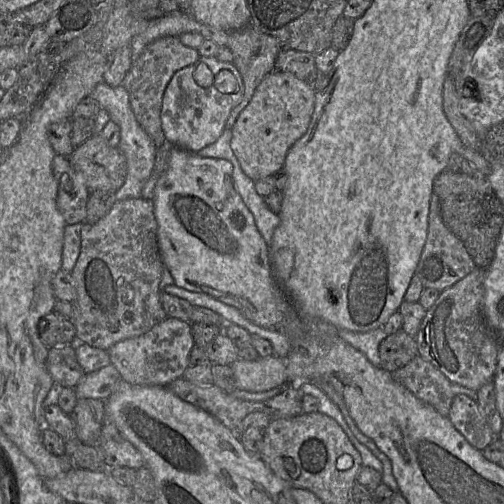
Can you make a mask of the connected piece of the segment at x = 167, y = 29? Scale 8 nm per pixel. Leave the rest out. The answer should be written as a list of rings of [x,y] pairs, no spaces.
[[[172,12],[150,21],[149,26],[130,42],[132,63],[144,48],[153,41],[165,37],[178,37],[187,32],[200,32],[201,24],[187,13]]]

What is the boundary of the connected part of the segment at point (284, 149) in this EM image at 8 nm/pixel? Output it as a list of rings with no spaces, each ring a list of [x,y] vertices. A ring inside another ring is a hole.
[[[274,70],[257,86],[249,104],[232,128],[231,149],[243,172],[254,182],[272,176],[284,167],[289,149],[307,131],[314,110],[316,93],[305,80]]]

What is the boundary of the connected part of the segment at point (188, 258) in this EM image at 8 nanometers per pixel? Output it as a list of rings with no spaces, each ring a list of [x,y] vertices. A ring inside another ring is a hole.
[[[169,145],[167,166],[157,181],[152,199],[159,254],[176,286],[206,293],[233,306],[257,326],[282,328],[284,323],[291,321],[286,301],[273,284],[269,250],[257,229],[253,214],[234,187],[232,173],[233,166],[228,160],[200,157],[196,153]]]

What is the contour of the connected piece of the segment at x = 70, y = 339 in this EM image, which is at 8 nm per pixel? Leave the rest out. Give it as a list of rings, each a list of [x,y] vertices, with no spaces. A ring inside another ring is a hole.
[[[55,310],[40,319],[38,331],[43,344],[49,349],[77,343],[76,328],[72,320]]]

